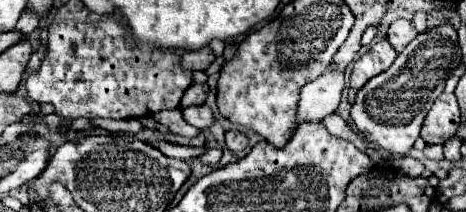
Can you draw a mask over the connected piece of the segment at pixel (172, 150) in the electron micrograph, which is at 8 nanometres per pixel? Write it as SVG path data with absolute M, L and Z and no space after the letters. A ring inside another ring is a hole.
M147 141L155 147L159 147L165 155L169 157L179 157L179 159L191 159L191 157L197 157L206 151L208 148L203 147L183 147L183 145L171 145L171 143L163 143L163 141Z

